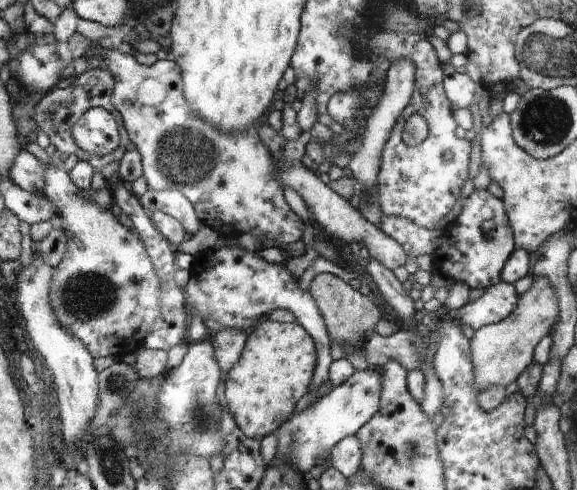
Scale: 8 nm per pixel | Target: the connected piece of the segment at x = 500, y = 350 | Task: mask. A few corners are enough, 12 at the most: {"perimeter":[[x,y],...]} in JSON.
{"perimeter":[[536,276],[514,313],[470,339],[478,393],[504,388],[534,362],[561,316]]}

